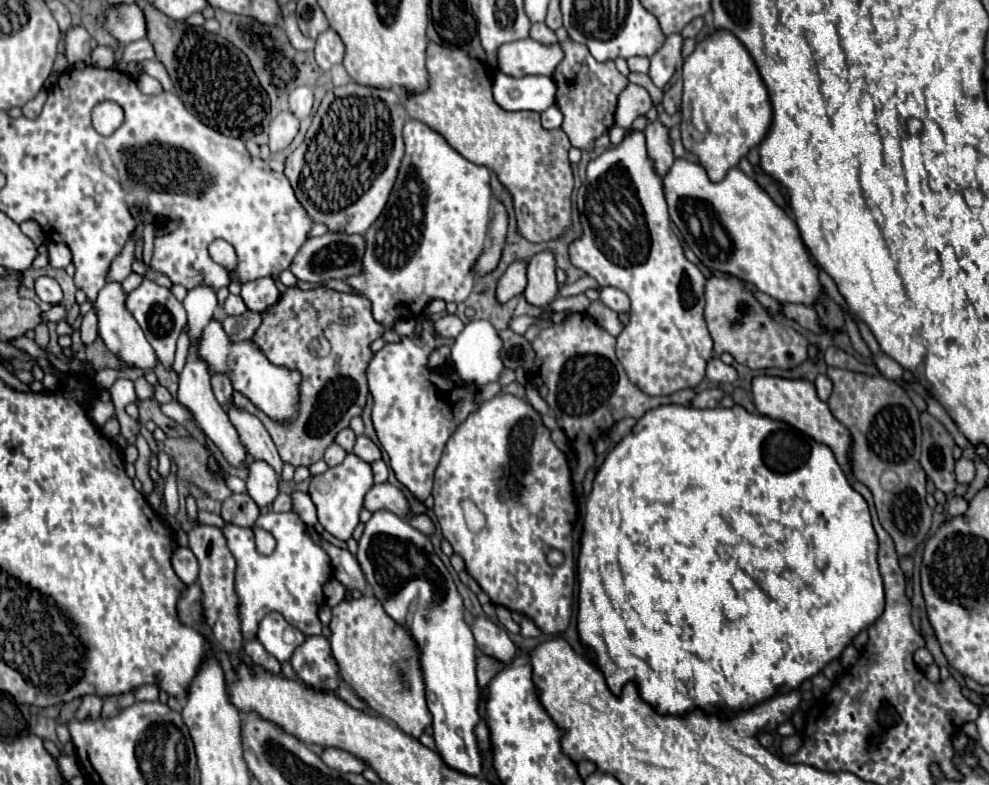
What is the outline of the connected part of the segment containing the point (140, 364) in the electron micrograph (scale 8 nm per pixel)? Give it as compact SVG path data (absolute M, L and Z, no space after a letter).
M107 283L97 297L97 317L99 317L99 333L107 345L107 349L117 355L125 365L135 365L137 369L153 369L155 367L155 351L143 335L143 329L127 309L127 291L121 283Z

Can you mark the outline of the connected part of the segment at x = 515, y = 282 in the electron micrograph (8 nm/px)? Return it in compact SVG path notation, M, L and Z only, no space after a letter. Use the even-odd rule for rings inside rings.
M515 261L505 271L497 287L497 297L501 303L509 301L515 295L521 295L527 287L527 261Z

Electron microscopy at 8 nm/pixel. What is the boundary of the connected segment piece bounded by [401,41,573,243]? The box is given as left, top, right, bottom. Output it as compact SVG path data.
M435 41L427 43L427 71L429 85L421 93L409 93L401 87L401 99L411 119L419 119L431 125L437 133L443 133L447 143L457 149L471 163L487 165L499 175L499 181L507 185L515 199L515 215L519 231L525 239L533 243L543 243L559 237L571 225L571 191L573 191L573 173L567 159L571 147L569 137L563 129L543 129L541 115L535 111L505 111L493 99L493 77L485 71L485 65L479 59L469 57L463 49L443 47Z

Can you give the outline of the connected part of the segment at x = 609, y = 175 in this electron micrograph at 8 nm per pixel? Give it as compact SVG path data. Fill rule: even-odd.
M627 131L619 145L589 161L587 177L577 193L577 209L581 215L583 235L569 245L571 263L583 269L601 287L617 287L631 299L629 323L617 337L617 357L629 381L647 395L673 395L675 391L697 387L705 377L707 361L713 357L713 339L703 317L703 289L707 279L695 263L687 261L681 241L671 229L663 197L663 181L655 171L655 163L647 155L643 131Z

